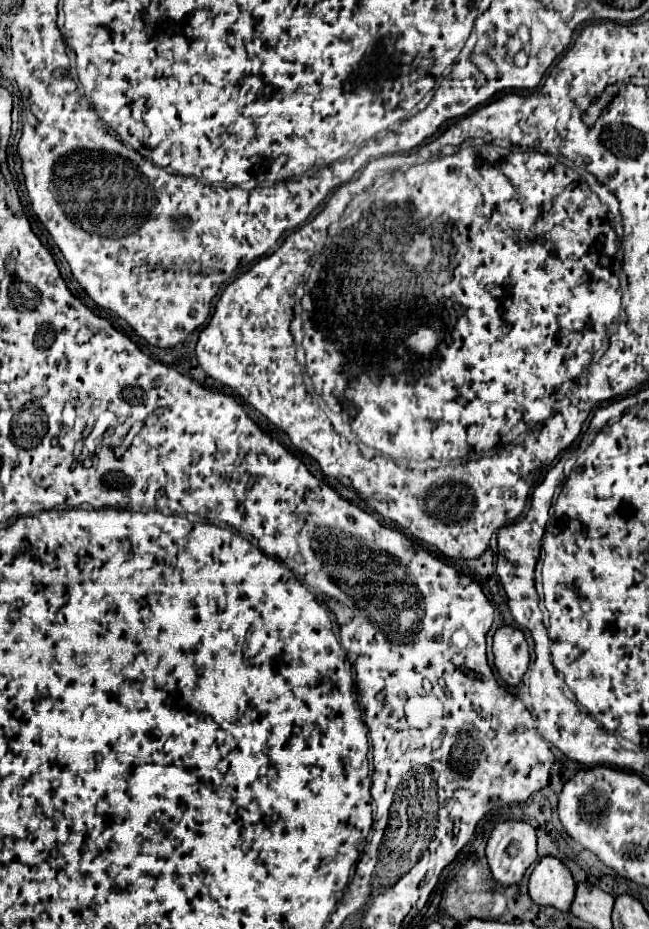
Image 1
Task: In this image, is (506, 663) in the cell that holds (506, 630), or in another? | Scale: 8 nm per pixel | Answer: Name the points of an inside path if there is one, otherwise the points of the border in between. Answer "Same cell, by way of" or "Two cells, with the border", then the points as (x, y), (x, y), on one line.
Same cell, by way of (507, 647)

